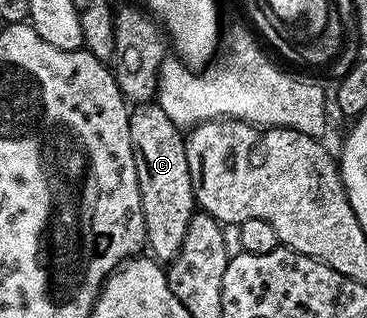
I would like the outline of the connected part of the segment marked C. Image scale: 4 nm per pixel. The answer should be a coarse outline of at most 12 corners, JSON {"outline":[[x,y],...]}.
{"outline":[[156,101],[130,136],[155,260],[196,213],[184,131]]}

